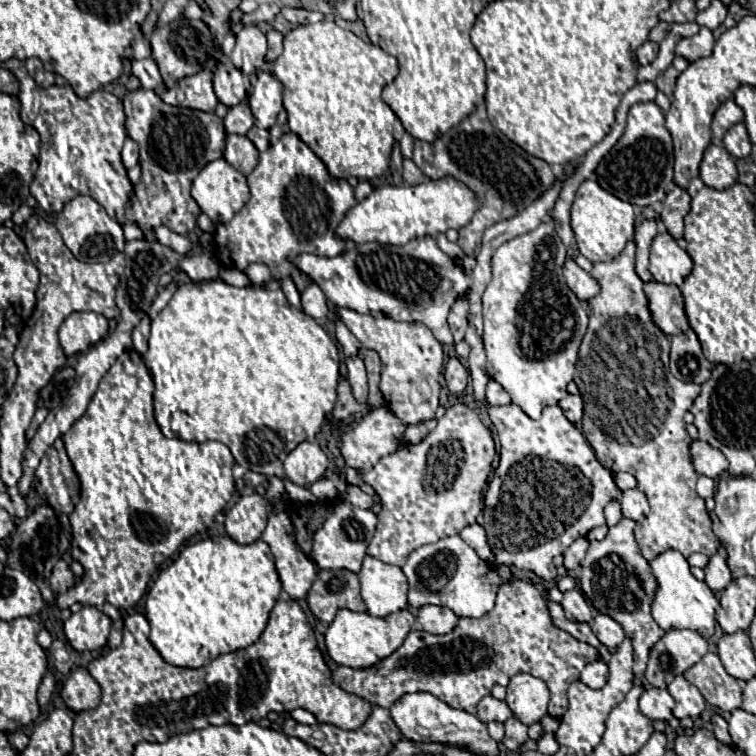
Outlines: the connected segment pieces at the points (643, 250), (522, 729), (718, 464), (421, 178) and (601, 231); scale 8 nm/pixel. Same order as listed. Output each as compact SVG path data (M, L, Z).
M647 219L637 227L635 233L635 245L637 245L637 275L643 283L649 283L653 275L649 273L649 247L653 243L653 237L657 235L657 221Z
M515 717L505 721L505 739L503 739L503 745L509 751L517 751L527 739L529 739L527 737L527 727L521 721L517 721Z
M693 439L689 445L689 453L691 453L691 463L699 475L717 479L729 467L727 457L707 441Z
M411 159L403 161L403 179L407 185L421 185L427 181L427 177L417 169L417 165Z
M583 181L577 189L573 207L571 207L571 227L577 239L577 249L583 257L593 263L615 259L633 239L635 233L635 213L633 205L617 199L599 187L597 181Z

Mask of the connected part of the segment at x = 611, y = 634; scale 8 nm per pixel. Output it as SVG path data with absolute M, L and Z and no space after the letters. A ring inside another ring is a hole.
M599 613L599 615L593 619L591 629L593 629L593 633L597 635L597 639L599 639L609 651L615 651L615 649L621 645L621 641L625 639L623 627L621 627L617 621L613 621L609 615L601 615L601 613Z

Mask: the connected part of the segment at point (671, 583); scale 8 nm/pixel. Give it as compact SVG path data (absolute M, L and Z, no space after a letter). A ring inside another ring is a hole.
M665 551L659 557L651 561L653 575L657 577L657 593L653 601L653 619L659 623L661 629L691 629L709 639L715 631L715 607L719 605L713 591L707 587L705 581L697 581L691 571L685 557L677 551Z

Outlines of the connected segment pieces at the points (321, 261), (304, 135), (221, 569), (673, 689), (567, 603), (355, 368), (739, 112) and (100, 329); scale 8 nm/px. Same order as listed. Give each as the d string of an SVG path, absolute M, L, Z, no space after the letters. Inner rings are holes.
M429 235L417 237L403 247L379 243L347 245L337 257L301 253L291 263L317 283L325 297L337 307L347 307L357 313L381 311L387 317L419 321L427 325L443 345L453 343L447 323L449 309L471 287L471 279L465 275L463 267L445 255Z
M321 21L295 27L285 35L285 49L273 65L273 75L285 87L283 107L287 109L291 131L315 151L333 177L345 179L351 175L357 179L373 179L387 171L395 143L393 123L397 117L381 99L381 91L399 75L399 63L393 55L373 43L365 43L361 37L341 29L333 21Z
M231 537L205 539L185 547L179 557L159 573L157 581L147 593L145 611L151 625L149 641L161 653L161 657L177 667L199 669L209 665L215 657L229 651L239 651L255 643L267 627L269 613L281 593L281 581L273 563L273 553L265 541L251 545L239 545Z
M677 675L667 689L669 689L671 697L675 699L673 715L677 719L685 719L685 717L697 719L705 711L705 699L703 699L703 695L699 693L697 687L689 685L689 681L685 681L683 675Z
M579 589L565 591L561 605L563 605L565 617L569 621L587 621L589 623L593 619L593 611L591 611L587 599L583 597L583 593Z
M359 357L347 359L347 379L351 391L359 403L367 403L367 375L365 375L364 362Z
M733 99L725 101L725 103L715 111L713 125L711 125L713 137L715 137L715 139L723 139L723 135L727 133L727 129L733 127L733 125L737 125L737 123L741 123L743 117L745 117L745 115L743 115L743 109L741 109Z
M71 313L61 329L59 343L67 357L87 351L93 343L107 335L107 319L99 313Z

